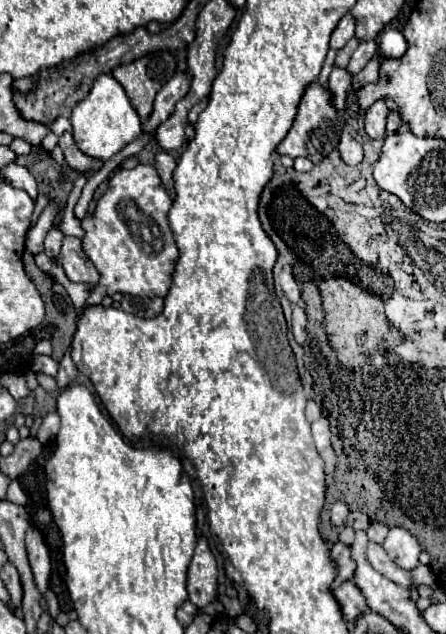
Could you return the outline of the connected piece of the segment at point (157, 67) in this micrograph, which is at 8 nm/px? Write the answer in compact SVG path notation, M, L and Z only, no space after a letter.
M169 52L143 56L127 66L113 70L117 82L125 88L135 112L147 120L153 110L155 94L173 78L175 60Z

